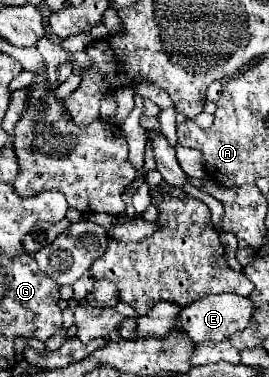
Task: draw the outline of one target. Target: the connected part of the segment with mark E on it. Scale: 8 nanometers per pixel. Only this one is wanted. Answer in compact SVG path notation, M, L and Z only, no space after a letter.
M215 294L185 306L181 310L181 316L179 316L181 322L177 328L185 332L195 344L201 344L207 340L221 342L221 340L227 340L231 334L243 330L249 324L251 314L253 314L253 302L249 298L243 298L239 294Z

